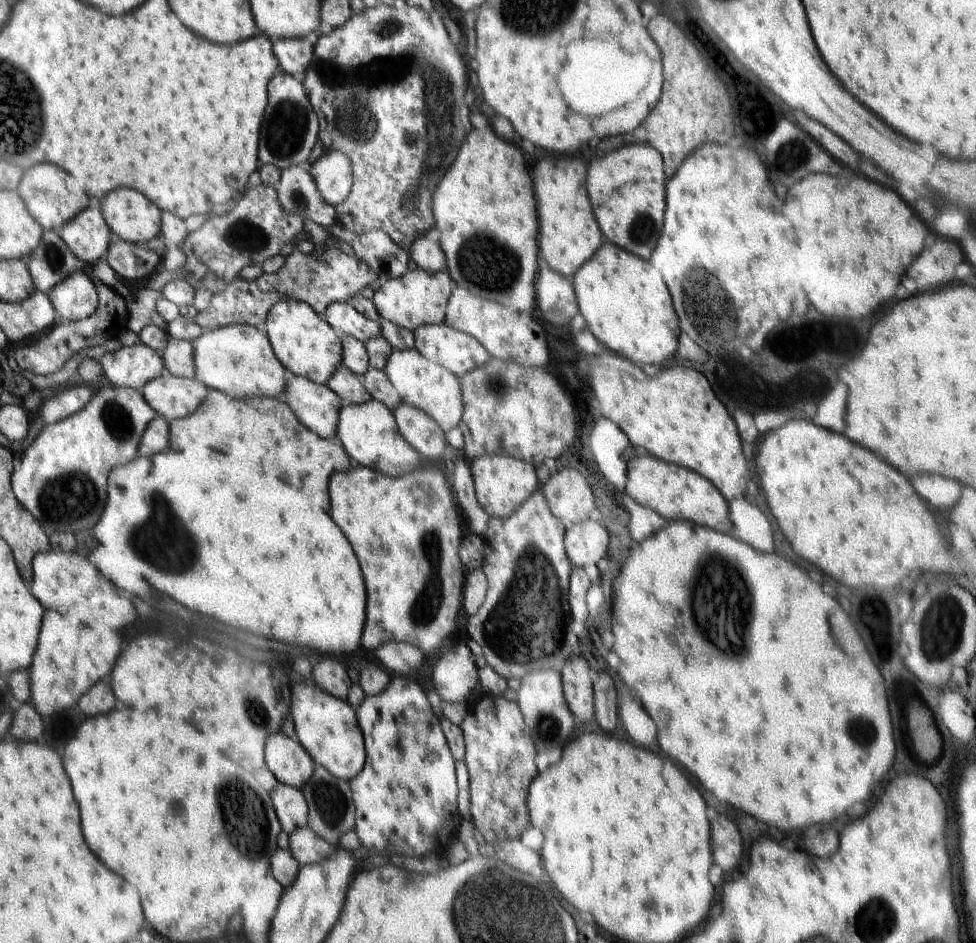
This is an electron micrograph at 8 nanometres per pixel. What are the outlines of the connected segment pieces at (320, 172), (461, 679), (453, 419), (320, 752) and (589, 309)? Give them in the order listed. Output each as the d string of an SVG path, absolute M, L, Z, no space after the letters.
M325 150L308 171L326 204L336 207L346 200L353 185L352 164L346 154Z
M458 644L448 650L434 666L432 680L445 702L466 701L479 684L479 669L468 646Z
M418 349L393 350L384 366L384 374L400 395L401 402L423 410L446 433L460 424L464 412L460 378L450 370L430 362Z
M304 683L292 690L291 714L298 742L316 765L324 766L330 774L347 781L364 768L366 753L363 734L355 710L347 700L334 698L318 686Z
M604 241L596 254L588 262L584 262L570 280L576 293L580 314L584 316L586 326L597 342L610 352L632 360L634 364L662 364L664 360L668 360L672 354L675 354L678 348L679 329L676 328L678 322L676 322L675 311L672 312L673 304L670 304L668 286L664 282L654 284L658 280L652 280L652 278L648 280L648 270L650 270L650 264L647 260L614 243Z

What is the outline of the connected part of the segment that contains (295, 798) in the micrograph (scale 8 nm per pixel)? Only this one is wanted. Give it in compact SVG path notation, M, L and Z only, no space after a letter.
M278 783L271 792L271 801L286 834L308 827L308 806L301 790Z

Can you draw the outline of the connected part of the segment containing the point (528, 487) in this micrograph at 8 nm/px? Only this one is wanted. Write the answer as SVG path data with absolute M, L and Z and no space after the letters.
M497 454L479 456L470 461L470 472L472 472L476 498L490 517L504 518L514 514L528 497L541 487L535 467L513 456Z

